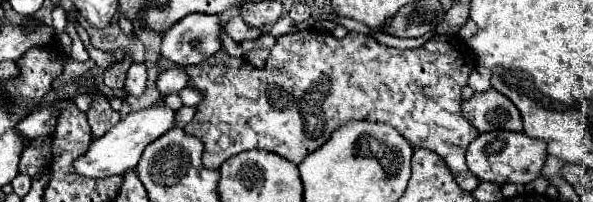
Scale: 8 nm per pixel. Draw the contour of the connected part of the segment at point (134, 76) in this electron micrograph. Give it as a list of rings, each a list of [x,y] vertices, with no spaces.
[[[133,64],[129,68],[127,80],[125,80],[127,94],[141,96],[145,92],[145,82],[147,82],[147,66],[145,64]]]

